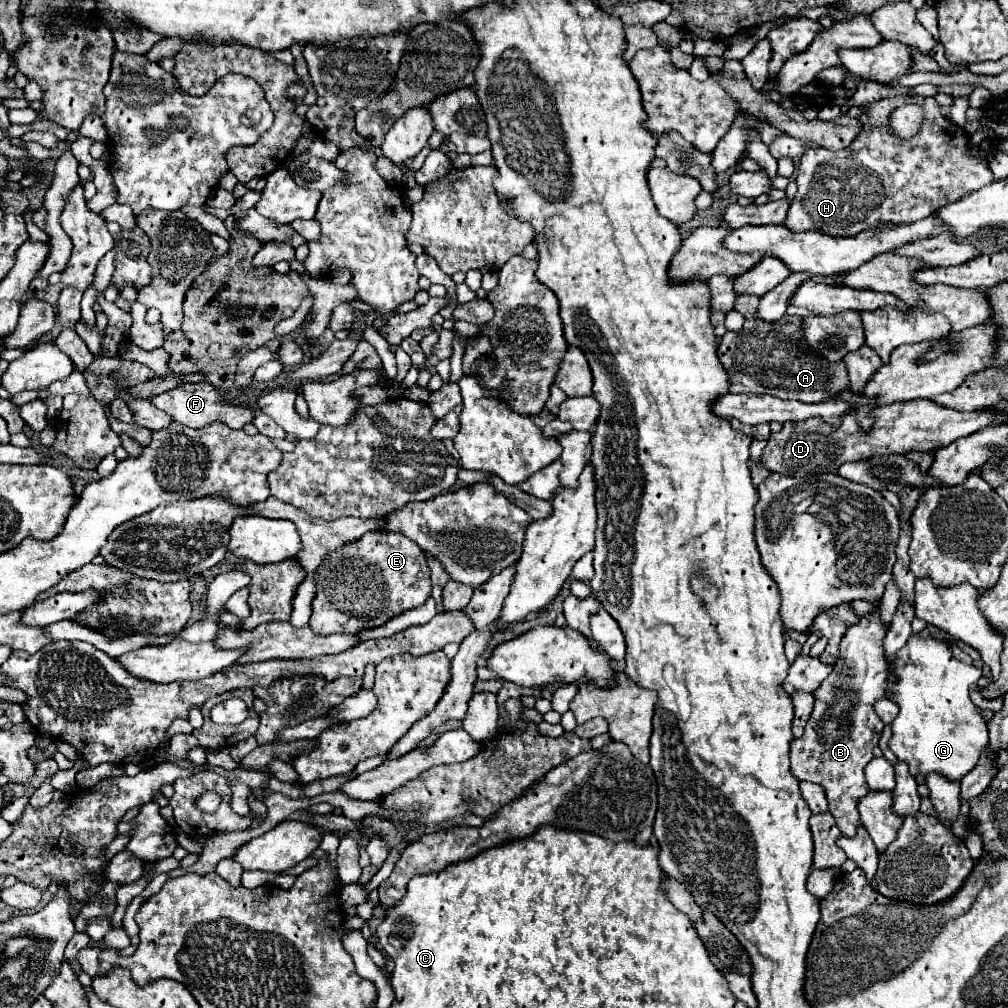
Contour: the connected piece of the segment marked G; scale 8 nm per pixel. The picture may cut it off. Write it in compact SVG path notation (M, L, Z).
M911 634L909 642L895 654L891 672L897 676L897 682L889 694L889 698L899 706L899 714L891 724L893 736L889 740L891 752L909 764L909 770L913 776L917 774L943 774L951 780L961 780L967 772L975 768L975 762L979 760L981 752L985 750L989 736L987 736L987 722L977 712L975 704L971 702L969 694L973 684L981 678L981 668L963 664L957 660L949 646L941 640L935 640L931 636L923 638L921 634Z

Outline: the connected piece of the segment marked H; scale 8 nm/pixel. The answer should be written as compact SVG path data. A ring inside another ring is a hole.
M895 96L895 98L883 98L871 106L859 116L863 122L861 134L851 142L845 150L823 150L821 146L809 146L805 154L799 160L797 168L797 194L791 200L789 214L785 218L785 226L793 232L807 232L817 230L829 236L855 236L867 228L875 228L877 224L907 224L915 220L923 220L937 212L939 208L987 186L993 182L993 172L985 158L973 158L967 154L969 138L967 134L943 118L939 112L939 104L935 98L923 98L923 96ZM905 104L919 104L923 108L923 124L919 132L913 138L899 138L893 136L887 130L889 116L893 110ZM869 124L883 126L871 130Z

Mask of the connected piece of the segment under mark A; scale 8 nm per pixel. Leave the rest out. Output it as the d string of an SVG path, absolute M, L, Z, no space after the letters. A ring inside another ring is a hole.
M753 314L739 332L725 332L719 344L719 358L729 372L731 392L737 394L771 394L785 400L823 402L831 400L839 390L849 390L845 362L829 362L807 346L803 318L799 316L785 314L779 322L761 322Z

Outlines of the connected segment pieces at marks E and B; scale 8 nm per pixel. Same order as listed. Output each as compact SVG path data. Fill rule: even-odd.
M367 532L359 540L343 544L341 548L327 554L321 566L315 572L317 592L313 598L313 614L309 626L315 634L357 634L359 630L369 630L383 626L391 618L421 606L431 596L431 578L429 566L423 550L415 546L409 538L391 532Z
M879 604L873 606L871 614L859 616L859 622L843 634L833 672L813 692L815 708L805 732L791 742L791 774L797 780L809 780L825 788L829 812L847 836L853 836L859 826L857 804L869 792L863 768L873 758L873 748L883 732L883 722L877 718L873 704L885 696L889 678L889 664L883 650L887 624L879 616Z

